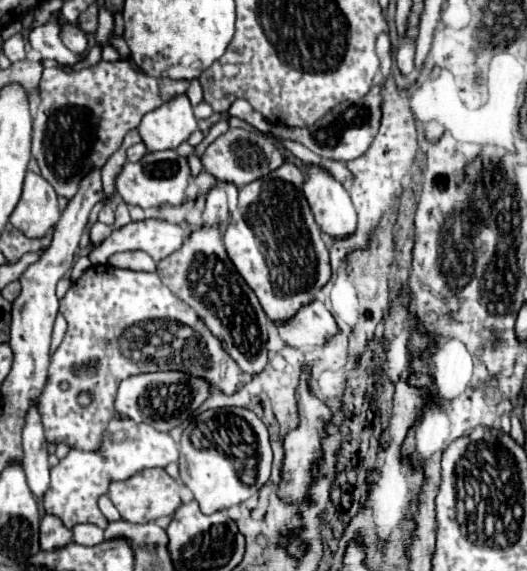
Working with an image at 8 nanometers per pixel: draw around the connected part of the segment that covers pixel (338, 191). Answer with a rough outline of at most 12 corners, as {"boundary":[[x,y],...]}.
{"boundary":[[307,165],[303,193],[317,225],[331,237],[357,227],[341,181]]}

